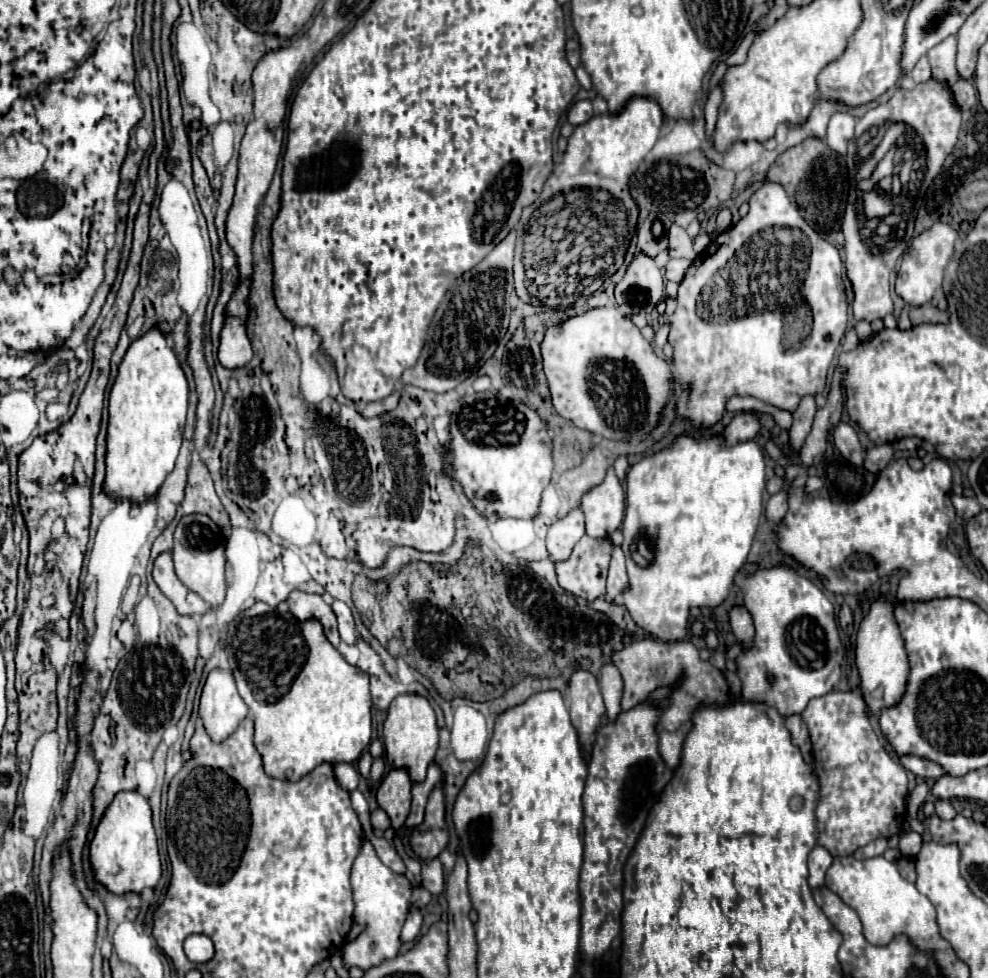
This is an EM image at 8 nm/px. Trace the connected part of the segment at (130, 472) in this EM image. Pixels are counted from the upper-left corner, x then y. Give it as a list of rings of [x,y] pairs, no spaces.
[[[153,326],[149,332],[145,332],[143,336],[139,336],[137,340],[131,342],[121,366],[119,366],[119,374],[115,378],[115,384],[111,388],[111,394],[109,394],[109,430],[107,430],[107,476],[105,476],[105,484],[103,484],[103,490],[111,496],[111,498],[127,498],[127,500],[145,500],[145,496],[153,496],[159,486],[163,484],[165,476],[173,470],[173,464],[175,464],[175,458],[179,454],[179,448],[181,448],[181,440],[183,440],[183,428],[185,428],[185,416],[187,416],[187,406],[189,406],[189,382],[187,382],[187,376],[179,364],[179,358],[177,358],[177,352],[173,350],[173,346],[167,342],[167,334],[159,328],[159,326]]]

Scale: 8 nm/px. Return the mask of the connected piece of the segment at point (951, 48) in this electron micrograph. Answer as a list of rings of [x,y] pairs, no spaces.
[[[957,36],[945,38],[941,44],[933,46],[927,54],[929,64],[933,68],[933,78],[939,80],[945,86],[953,86],[957,80],[961,80],[957,70]]]

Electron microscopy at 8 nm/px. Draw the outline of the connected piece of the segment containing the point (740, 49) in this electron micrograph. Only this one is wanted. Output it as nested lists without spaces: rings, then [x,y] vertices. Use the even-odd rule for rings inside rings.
[[[751,30],[751,32],[741,40],[741,44],[737,46],[737,50],[729,54],[727,64],[729,64],[729,66],[733,66],[733,64],[743,64],[743,62],[747,60],[747,52],[749,52],[753,40],[755,40],[755,30]]]

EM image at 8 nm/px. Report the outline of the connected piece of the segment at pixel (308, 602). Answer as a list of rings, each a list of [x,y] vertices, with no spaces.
[[[295,590],[295,592],[291,592],[287,604],[297,620],[309,620],[309,618],[321,620],[321,624],[325,628],[325,636],[329,638],[329,642],[335,648],[339,646],[341,638],[337,632],[337,616],[319,594],[307,594],[307,592]]]

